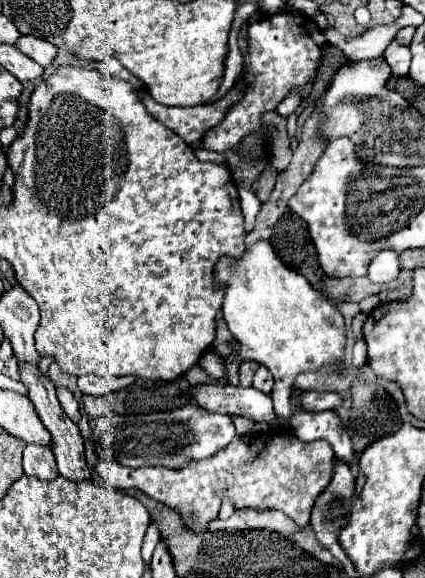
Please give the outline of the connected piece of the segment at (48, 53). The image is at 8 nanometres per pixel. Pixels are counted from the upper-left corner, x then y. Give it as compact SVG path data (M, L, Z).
M20 36L16 42L16 48L42 66L48 66L58 52L56 46L52 46L50 42L44 42L42 38L36 38L36 36Z

